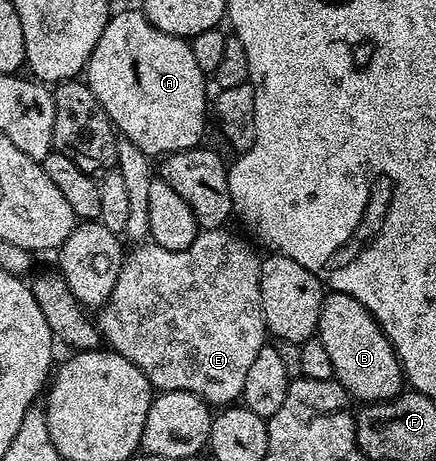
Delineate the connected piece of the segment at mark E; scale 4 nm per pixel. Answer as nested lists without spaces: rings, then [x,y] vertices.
[[[229,228],[201,230],[195,241],[182,250],[168,250],[149,240],[144,244],[136,245],[131,254],[126,253],[124,255],[121,271],[115,280],[115,288],[111,288],[111,296],[105,301],[105,305],[100,307],[98,314],[101,315],[96,315],[95,322],[100,329],[102,339],[108,343],[116,354],[121,354],[127,360],[131,360],[131,364],[139,367],[147,376],[147,380],[153,385],[154,391],[182,390],[183,392],[191,392],[208,402],[210,407],[213,408],[224,408],[240,399],[243,384],[247,380],[247,371],[251,369],[251,363],[255,361],[255,356],[259,356],[259,352],[267,344],[265,317],[261,307],[262,259],[257,258],[256,252],[252,250],[254,247],[244,237],[242,238],[236,238],[229,231]]]

